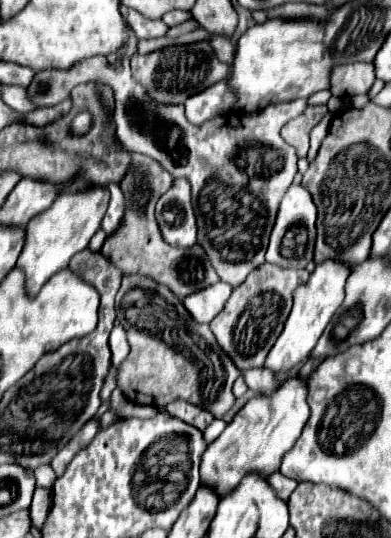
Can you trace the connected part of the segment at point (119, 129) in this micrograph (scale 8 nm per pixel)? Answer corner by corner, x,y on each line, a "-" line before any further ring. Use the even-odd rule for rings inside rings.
120,56
114,64
108,64
106,58
90,58
90,60
84,60
80,66
74,66
72,70
66,70
66,72
42,70
36,74
34,82
28,86
28,94
40,108
44,108
44,106
62,102
78,82
96,82
96,84
106,84
112,88
114,122
116,122
116,134
118,134
118,140
122,142
122,148
126,148
128,152
150,154
150,158
154,158
174,178
186,178
190,182
192,206
194,206
194,214
198,220
198,244
210,256
210,262
220,274
220,278
228,282
230,286
240,286
254,268
264,264
264,254
266,254
270,230
276,220
278,202
282,200
286,188
292,184
292,178
298,172
296,150
282,140
280,128
288,120
300,116
306,110
306,100
280,102
274,106
266,106
266,110
258,110
258,114
228,112
228,114
222,114
222,116
216,116
204,122
202,126
194,126
186,120
182,104
160,104
146,94
146,88
132,78
130,61
125,56
-
238,160
242,162
242,168
238,168
236,164

